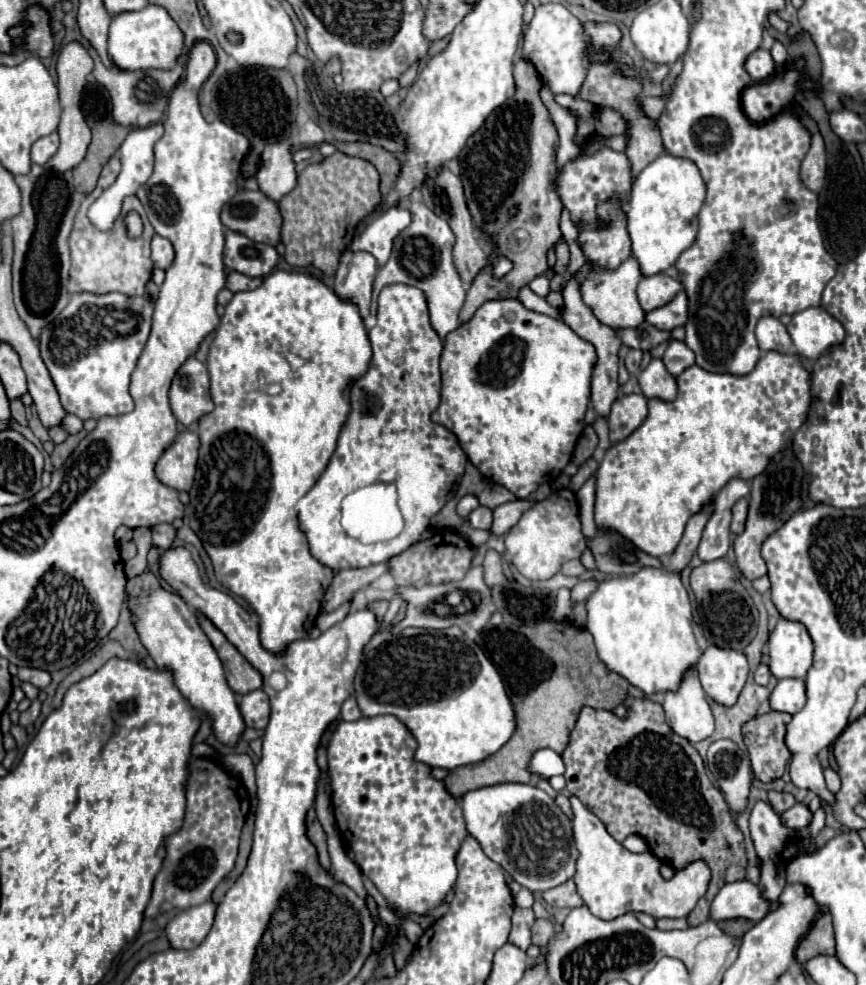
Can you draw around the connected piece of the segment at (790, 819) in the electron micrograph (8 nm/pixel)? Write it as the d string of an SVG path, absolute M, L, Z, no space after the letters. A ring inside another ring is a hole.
M794 804L790 810L786 810L782 816L782 822L792 828L792 830L800 830L810 822L810 810L804 804Z

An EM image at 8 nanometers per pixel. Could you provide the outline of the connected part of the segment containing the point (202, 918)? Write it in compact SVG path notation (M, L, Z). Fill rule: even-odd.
M208 900L200 906L192 906L192 908L184 910L182 914L178 914L176 918L172 918L166 926L166 938L168 938L170 946L176 950L196 948L210 932L212 922L214 922L214 912L216 912L216 904L212 904L212 900Z

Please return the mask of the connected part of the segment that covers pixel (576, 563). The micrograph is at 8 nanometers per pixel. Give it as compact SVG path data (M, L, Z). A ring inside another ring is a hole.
M568 560L564 566L562 566L562 574L566 576L582 576L586 572L586 568L582 566L580 560Z

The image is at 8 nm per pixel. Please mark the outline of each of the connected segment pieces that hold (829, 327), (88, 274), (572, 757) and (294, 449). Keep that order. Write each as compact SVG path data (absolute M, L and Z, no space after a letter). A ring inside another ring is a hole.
M806 308L792 316L788 332L798 354L818 360L830 348L844 342L844 328L824 308Z
M112 156L106 166L100 172L98 184L96 188L86 196L86 200L80 206L80 212L76 216L76 224L70 236L70 252L72 252L72 270L70 270L70 284L68 290L70 292L122 292L126 296L144 296L144 288L150 282L152 276L152 258L150 258L150 240L154 236L154 228L146 218L146 212L142 208L142 204L124 204L124 212L128 210L138 210L142 220L144 220L144 232L138 238L128 238L126 228L122 224L122 216L114 222L114 226L110 230L98 230L86 216L88 206L92 204L92 200L96 200L118 176L120 172L120 160L116 156Z
M628 698L626 706L630 708L626 720L620 720L608 710L596 710L590 706L584 706L580 710L578 722L570 736L570 744L562 754L566 764L564 778L570 794L578 796L582 804L602 820L602 824L614 840L624 842L630 834L638 834L646 840L650 850L662 862L674 868L682 868L684 864L696 858L702 858L710 866L712 880L708 892L688 914L688 924L698 926L710 918L710 906L720 888L746 876L744 836L736 826L734 816L730 814L722 792L706 776L706 768L700 754L688 740L672 732L672 728L664 720L662 706L646 698Z
M276 270L256 290L236 292L226 304L226 312L212 340L208 372L214 410L200 418L200 458L186 514L190 528L204 542L218 582L246 598L256 610L260 640L270 652L280 654L292 640L308 634L320 612L322 596L332 582L334 572L310 554L306 534L300 530L296 502L326 470L336 450L338 434L350 414L348 388L368 372L370 362L372 348L356 304L340 298L320 278L308 272ZM282 350L308 356L310 362L298 372L290 372L288 362L280 356ZM258 370L264 370L268 382L282 384L278 396L256 390Z

